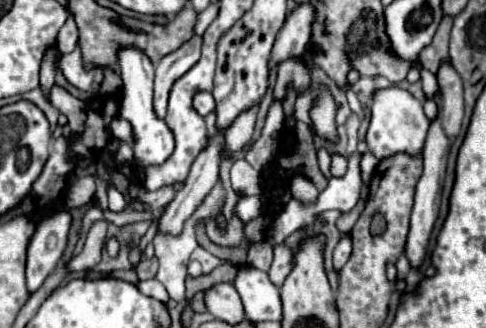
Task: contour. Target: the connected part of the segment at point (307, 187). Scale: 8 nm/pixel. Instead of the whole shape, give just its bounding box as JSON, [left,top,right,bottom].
[291,176,319,202]

